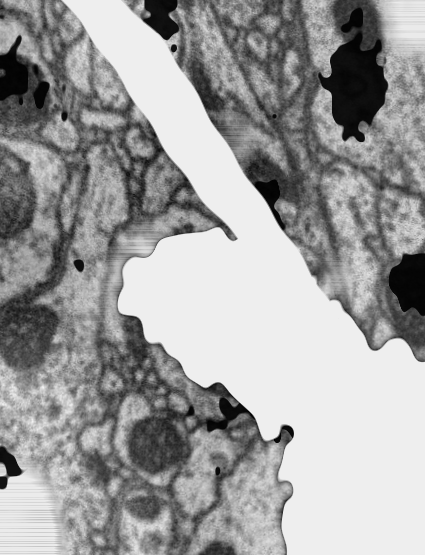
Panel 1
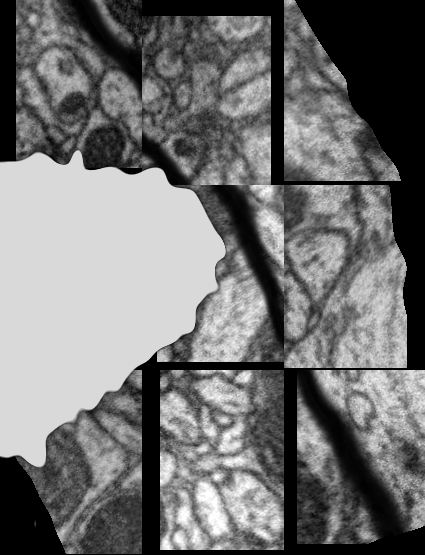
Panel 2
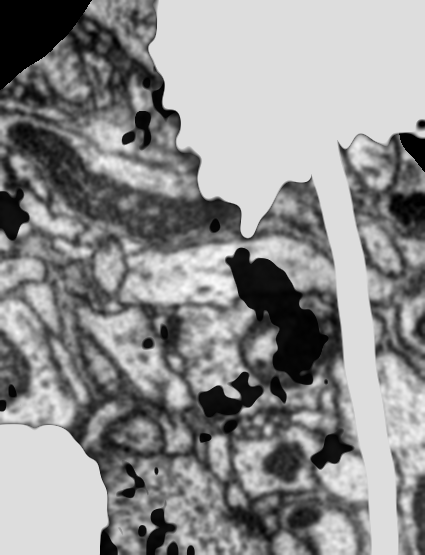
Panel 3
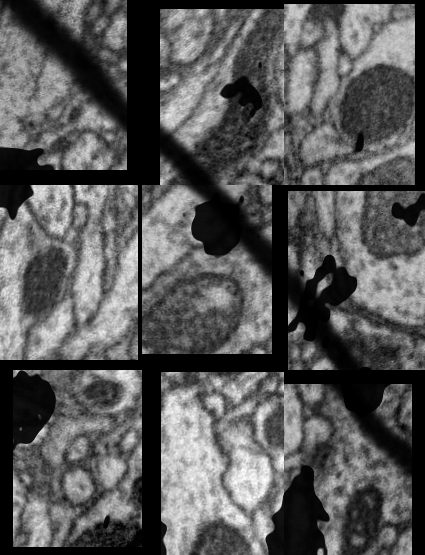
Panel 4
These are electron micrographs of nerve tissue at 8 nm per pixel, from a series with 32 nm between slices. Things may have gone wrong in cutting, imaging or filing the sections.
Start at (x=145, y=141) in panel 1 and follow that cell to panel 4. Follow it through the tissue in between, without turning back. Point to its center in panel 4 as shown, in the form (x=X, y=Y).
(x=280, y=145)

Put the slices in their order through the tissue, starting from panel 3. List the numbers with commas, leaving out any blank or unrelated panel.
3, 4, 2, 1

